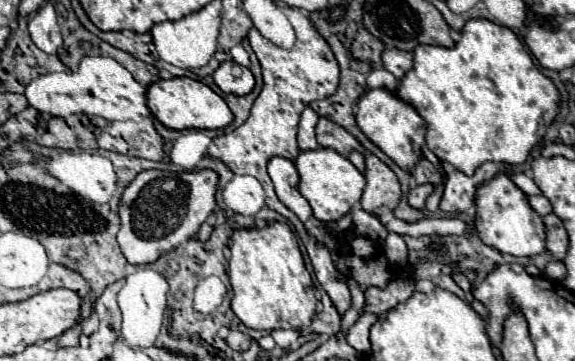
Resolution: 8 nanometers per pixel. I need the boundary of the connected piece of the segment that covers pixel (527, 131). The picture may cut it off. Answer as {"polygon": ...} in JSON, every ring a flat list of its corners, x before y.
{"polygon":[[471,19,465,23,463,31,461,31,461,41,453,47,453,49,443,49,443,47,433,47,433,45,417,45,415,51,415,63,413,63,413,69,409,73,405,73,401,79,399,79,399,87,393,91,393,95,405,103,409,103,427,123,427,147,443,161,443,163,449,163,453,165,455,169,459,169,461,173,465,175,473,175,475,169,479,165,483,165,485,161,493,161,493,163,509,163,509,165,521,165,527,161,531,149,543,139,545,135,545,129,551,125,553,117,557,115,559,111,559,91,557,87,553,85,551,79,547,79,533,63,529,51,523,47,523,43,517,39,517,35,503,27,503,25,497,25,497,23,491,23,487,19]]}

